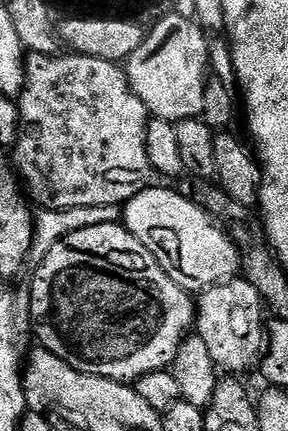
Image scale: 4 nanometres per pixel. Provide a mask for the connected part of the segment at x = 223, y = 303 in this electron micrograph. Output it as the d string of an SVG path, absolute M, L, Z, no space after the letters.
M242 277L230 279L226 283L219 283L217 287L209 287L206 291L199 292L195 300L196 318L194 320L195 334L206 341L206 349L210 349L210 357L216 363L217 368L228 373L240 373L236 371L253 371L259 368L264 361L264 353L268 350L268 332L266 330L266 308L264 302L258 297L258 289L250 285Z

